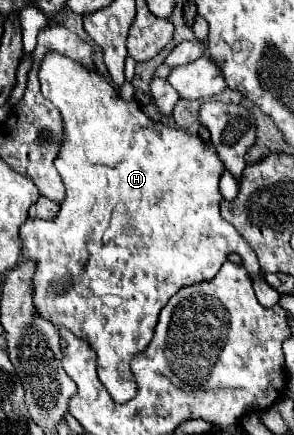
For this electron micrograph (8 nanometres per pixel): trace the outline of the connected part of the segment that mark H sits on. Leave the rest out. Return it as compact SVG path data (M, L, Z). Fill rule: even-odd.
M47 51L45 53L45 57L41 61L41 67L39 67L39 83L41 83L43 95L59 109L59 113L63 117L63 143L61 143L61 149L59 149L59 157L55 159L55 167L57 167L61 179L65 183L67 195L65 195L65 199L61 203L61 209L55 215L55 219L51 219L51 221L27 219L23 223L23 227L21 227L23 257L37 261L37 271L35 271L35 277L33 277L35 307L37 307L37 311L43 317L51 319L55 323L55 327L67 327L77 337L89 339L91 347L97 351L97 373L99 373L101 383L107 387L107 391L113 397L113 401L127 403L129 399L135 397L135 391L137 391L133 375L131 375L131 369L129 369L129 361L131 361L131 357L135 353L141 353L149 345L149 341L153 337L155 323L157 323L157 315L165 307L169 297L175 295L185 285L193 285L193 283L199 283L199 281L211 281L217 275L217 271L221 269L221 265L227 261L229 253L241 255L241 259L245 261L245 267L247 267L247 271L249 271L249 275L253 279L261 271L259 269L259 261L257 261L255 253L251 251L251 247L239 237L237 229L229 221L225 221L221 217L221 213L219 213L219 203L223 199L219 195L219 179L221 179L221 175L225 171L225 163L217 155L215 147L205 143L199 137L199 133L187 133L181 127L171 127L167 123L149 119L143 113L143 109L141 109L141 105L137 101L123 101L117 95L117 91L109 85L109 81L99 71L91 71L89 67L81 65L79 61L75 61L75 59L67 57L67 55L61 55L57 51ZM115 203L121 203L121 219L123 221L119 221L119 223L115 223L115 219L113 219ZM59 281L63 283L63 287L61 287L61 291L55 291L55 285Z

